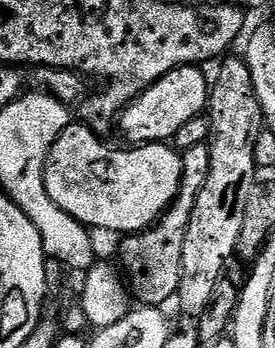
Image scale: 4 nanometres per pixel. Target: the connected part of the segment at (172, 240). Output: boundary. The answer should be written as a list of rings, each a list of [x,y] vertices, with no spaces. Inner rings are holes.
[[[207,144],[190,147],[182,153],[182,179],[180,190],[172,206],[151,225],[140,233],[130,233],[120,245],[119,268],[126,278],[131,296],[144,307],[164,307],[167,301],[177,296],[182,283],[182,251],[186,244],[186,227],[190,227],[190,215],[194,215],[194,203],[206,179],[210,176],[210,151]],[[140,300],[140,301],[138,301]]]

